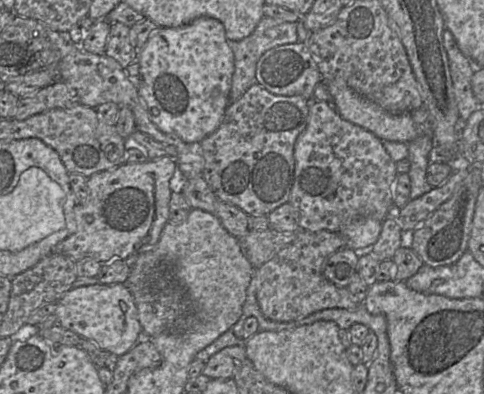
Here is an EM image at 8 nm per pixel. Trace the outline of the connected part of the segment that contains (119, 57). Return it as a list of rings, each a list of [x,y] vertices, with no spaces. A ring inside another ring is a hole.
[[[111,23],[105,55],[114,59],[123,68],[126,68],[138,54],[140,54],[140,51],[131,43],[130,27],[123,23]]]

